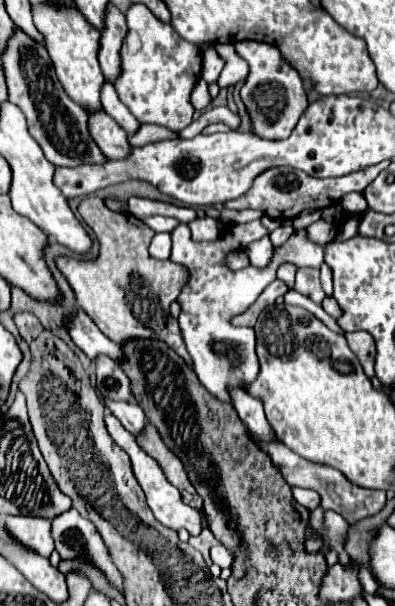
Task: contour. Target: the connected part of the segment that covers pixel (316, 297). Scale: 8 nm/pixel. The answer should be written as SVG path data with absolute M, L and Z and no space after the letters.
M298 269L294 289L310 297L314 303L322 303L322 299L326 297L320 285L320 269Z

